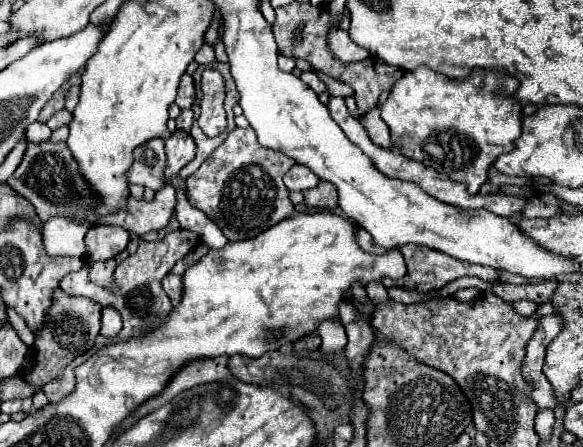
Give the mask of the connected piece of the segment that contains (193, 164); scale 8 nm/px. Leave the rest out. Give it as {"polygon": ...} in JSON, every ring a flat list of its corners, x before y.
{"polygon":[[209,64,200,65,197,70,192,75,195,83,196,89,196,99,191,107,194,112,194,120,191,128,191,136,193,136,193,140,195,140,195,146,197,146,197,154,195,154,195,158,187,164,187,166,183,166,181,168,181,172,179,172,179,176,181,178,189,178,209,156,211,156,211,152,225,140,225,134,227,132,223,132,223,134,219,134,219,136,215,136,215,138,207,138,201,128,198,125,198,118,200,115,200,100,202,98,202,92,200,91,200,80,203,70,209,68]]}

